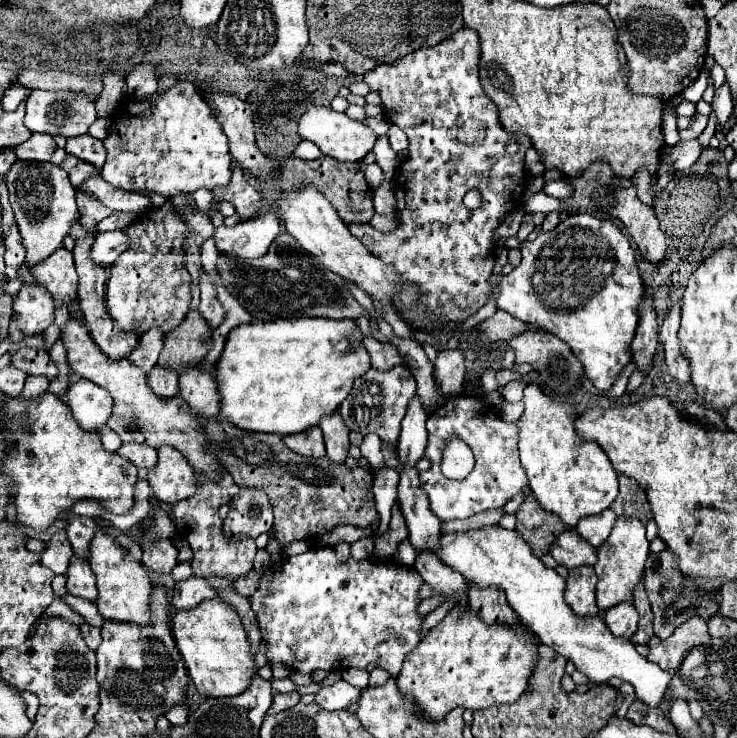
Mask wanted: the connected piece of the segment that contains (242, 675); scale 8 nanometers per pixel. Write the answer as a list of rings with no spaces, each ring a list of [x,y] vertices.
[[[206,599],[194,609],[176,611],[170,625],[176,647],[196,689],[206,697],[232,697],[246,689],[254,675],[250,643],[238,613],[222,599]]]

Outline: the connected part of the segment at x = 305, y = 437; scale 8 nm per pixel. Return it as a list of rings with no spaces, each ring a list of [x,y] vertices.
[[[310,427],[302,433],[286,435],[282,439],[284,439],[286,447],[298,455],[306,455],[306,457],[322,457],[324,455],[324,439],[322,439],[320,427]]]

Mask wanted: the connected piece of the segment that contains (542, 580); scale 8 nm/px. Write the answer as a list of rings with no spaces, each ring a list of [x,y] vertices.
[[[492,525],[470,533],[446,533],[440,537],[440,543],[442,549],[436,551],[436,555],[448,567],[460,571],[466,579],[472,581],[472,585],[502,587],[506,591],[510,607],[540,637],[540,643],[572,661],[574,667],[584,673],[590,683],[602,685],[610,677],[618,677],[634,687],[636,699],[648,707],[662,707],[674,671],[662,671],[656,663],[642,657],[630,639],[612,635],[602,617],[576,615],[562,597],[566,587],[564,577],[560,577],[554,569],[542,565],[542,561],[530,551],[530,547],[520,539],[516,531]]]

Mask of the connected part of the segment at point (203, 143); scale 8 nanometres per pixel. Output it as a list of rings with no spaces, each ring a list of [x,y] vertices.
[[[178,81],[164,93],[152,93],[148,97],[126,99],[110,117],[110,133],[104,139],[108,151],[106,163],[100,175],[118,189],[124,191],[152,191],[164,197],[174,197],[178,193],[190,193],[200,187],[214,189],[218,185],[228,185],[230,181],[230,151],[226,135],[222,133],[216,117],[204,105],[202,93],[190,81]]]

